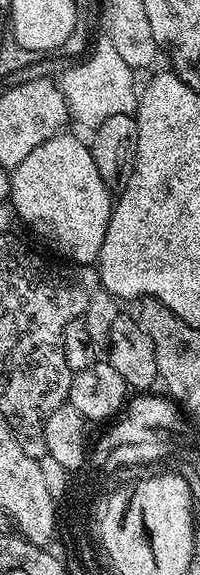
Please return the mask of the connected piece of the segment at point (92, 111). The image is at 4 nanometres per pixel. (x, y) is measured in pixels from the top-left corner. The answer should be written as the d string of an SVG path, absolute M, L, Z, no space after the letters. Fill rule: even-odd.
M100 35L99 38L98 41L97 39L94 41L91 56L87 60L78 61L79 64L69 69L59 80L70 117L89 126L88 128L96 128L114 115L134 115L138 109L139 90L137 84L135 88L134 69L118 55L107 35Z

